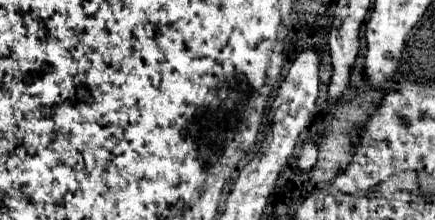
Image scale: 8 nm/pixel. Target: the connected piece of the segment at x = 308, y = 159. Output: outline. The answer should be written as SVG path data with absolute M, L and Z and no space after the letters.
M306 142L302 146L302 150L298 152L298 168L304 172L304 170L310 170L314 164L316 164L316 156L318 156L318 148L310 142Z

